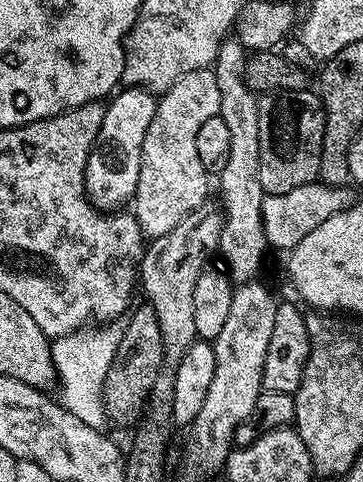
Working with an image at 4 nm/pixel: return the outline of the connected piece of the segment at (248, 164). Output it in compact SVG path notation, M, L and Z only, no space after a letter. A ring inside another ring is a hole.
M228 38L223 41L219 53L213 65L213 71L217 78L217 86L221 89L221 110L218 116L225 122L229 130L229 162L225 162L225 170L218 173L219 192L223 195L221 207L223 210L223 225L221 226L221 238L219 239L218 255L223 255L222 263L229 273L232 281L246 282L254 280L263 268L263 259L269 253L269 245L263 229L263 197L265 195L261 186L261 126L259 125L260 97L248 86L247 79L243 77L243 69L247 67L248 49L237 38Z

